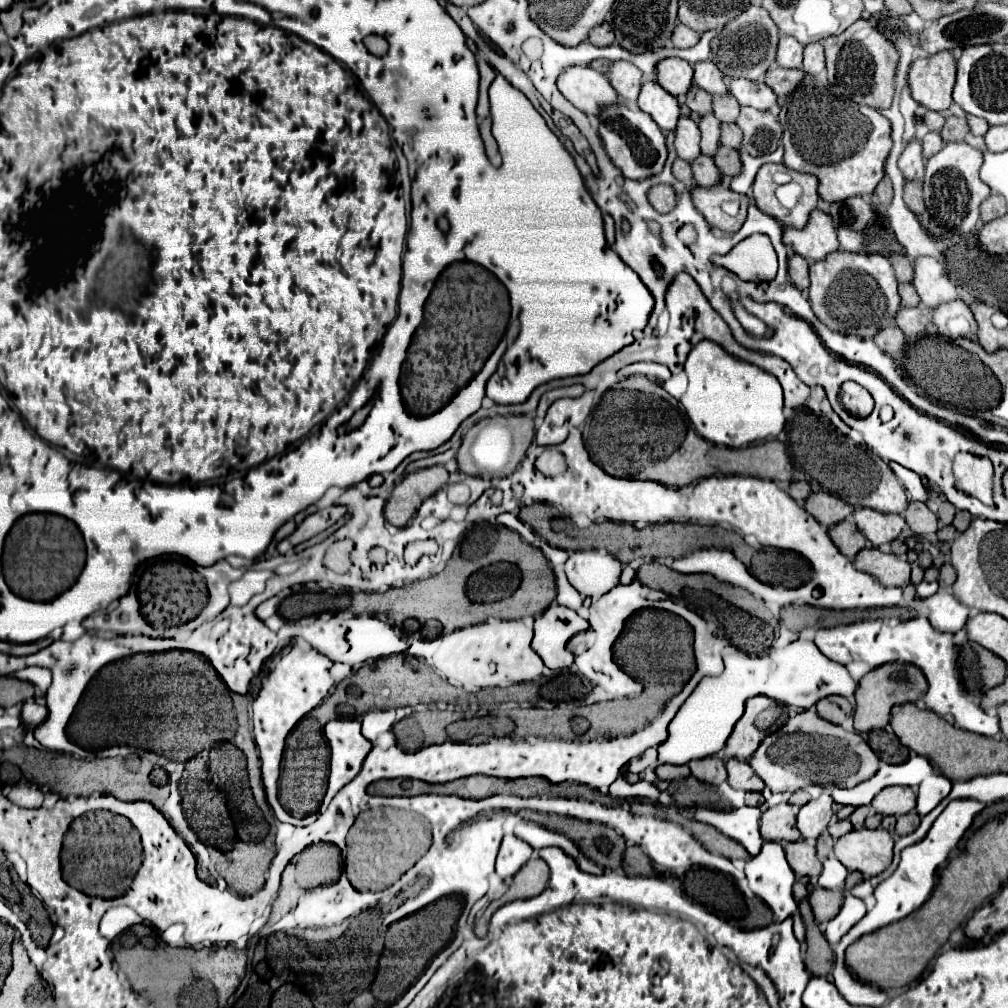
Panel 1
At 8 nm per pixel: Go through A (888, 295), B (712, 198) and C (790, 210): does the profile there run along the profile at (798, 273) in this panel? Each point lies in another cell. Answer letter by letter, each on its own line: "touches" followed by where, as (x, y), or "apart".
A: touches (808, 277)
B: apart
C: apart

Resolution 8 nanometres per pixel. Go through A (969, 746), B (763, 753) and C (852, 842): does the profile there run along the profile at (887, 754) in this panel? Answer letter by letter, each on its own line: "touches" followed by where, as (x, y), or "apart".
A: touches (901, 743)
B: touches (873, 751)
C: apart

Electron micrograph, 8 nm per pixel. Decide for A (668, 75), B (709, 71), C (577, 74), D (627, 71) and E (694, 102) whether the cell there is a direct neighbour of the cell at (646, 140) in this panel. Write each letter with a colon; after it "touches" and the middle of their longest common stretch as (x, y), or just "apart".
A: apart
B: apart
C: touches (606, 104)
D: touches (627, 104)
E: apart

